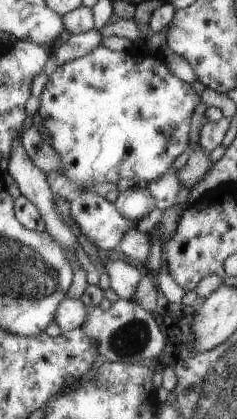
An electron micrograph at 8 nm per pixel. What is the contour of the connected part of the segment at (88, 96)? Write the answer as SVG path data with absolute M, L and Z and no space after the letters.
M99 44L85 56L58 65L48 76L40 92L36 122L44 127L50 146L58 154L59 174L65 176L65 180L116 184L119 180L131 179L149 183L163 172L169 172L171 162L187 149L191 112L199 97L187 82L169 74L165 64L149 56L149 52L139 60L139 49L135 47L124 53Z

